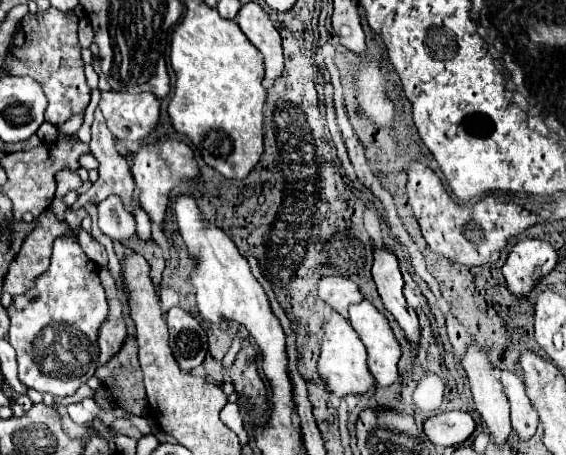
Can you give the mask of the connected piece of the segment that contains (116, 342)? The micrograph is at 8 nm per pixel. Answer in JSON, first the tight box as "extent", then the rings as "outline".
{"extent":[99,267,127,363],"outline":[[[99,267],[99,279],[105,287],[107,293],[107,303],[109,303],[109,319],[101,325],[99,331],[99,359],[101,363],[107,363],[123,345],[127,337],[127,325],[123,319],[123,303],[119,297],[119,285],[111,277],[107,267]]]}

